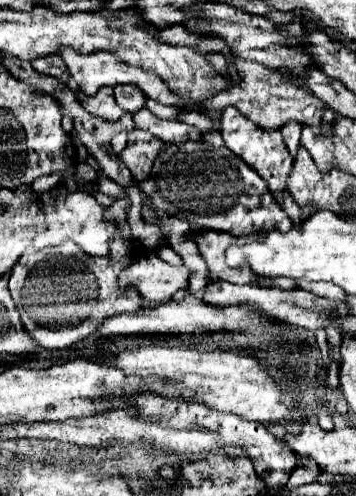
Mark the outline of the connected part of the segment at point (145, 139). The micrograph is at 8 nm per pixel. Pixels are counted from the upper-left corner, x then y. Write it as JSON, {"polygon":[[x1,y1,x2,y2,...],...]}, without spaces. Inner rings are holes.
{"polygon":[[143,130,129,132,127,140,127,168,135,176,137,182,143,182,149,178,153,162,157,154,161,152,163,142]]}

